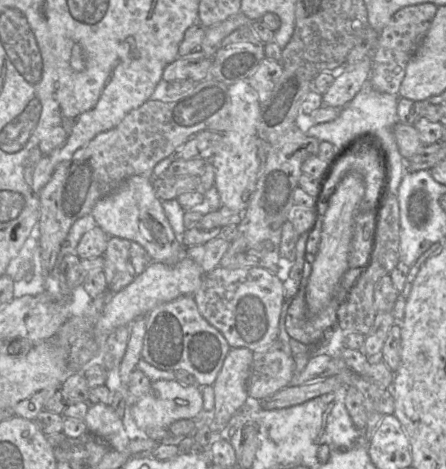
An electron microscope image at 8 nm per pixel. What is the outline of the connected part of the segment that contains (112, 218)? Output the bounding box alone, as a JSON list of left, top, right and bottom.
[91,175,184,265]

